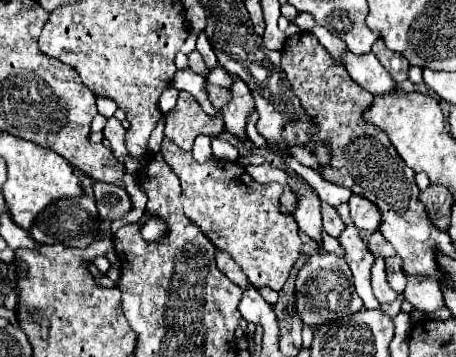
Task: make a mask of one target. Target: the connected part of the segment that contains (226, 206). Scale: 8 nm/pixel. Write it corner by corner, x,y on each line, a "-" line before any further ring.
167,137
161,143
160,153
181,179
185,215
205,231
217,249
223,249
233,257
255,287
281,291
301,251
295,219
279,213
283,187
279,183
257,183
239,163
221,159
197,163
191,153
183,151

